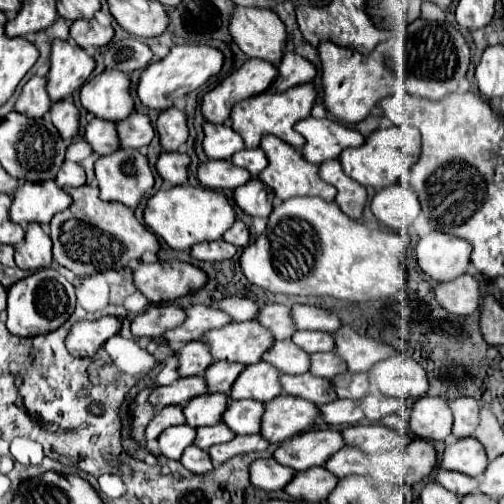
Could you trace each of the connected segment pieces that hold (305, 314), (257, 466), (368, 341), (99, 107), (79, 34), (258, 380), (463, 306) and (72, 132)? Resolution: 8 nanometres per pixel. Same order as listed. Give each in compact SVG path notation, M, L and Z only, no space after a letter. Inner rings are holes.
M295 305L293 321L297 329L315 329L325 333L335 333L341 327L341 319L335 313L309 305Z
M257 459L251 465L251 483L263 491L283 489L293 475L295 471L291 467L285 467L275 459Z
M343 325L335 333L335 353L345 359L349 371L369 371L381 359L387 359L395 353L395 349L377 339L359 335L353 327Z
M103 71L81 87L83 107L99 119L121 121L133 113L131 79L121 71Z
M77 19L71 23L71 39L83 49L97 49L111 43L113 27L103 27L97 19Z
M259 361L255 365L247 365L243 369L243 373L237 377L233 389L231 389L231 397L235 401L239 399L255 399L261 403L267 403L271 399L275 399L277 395L281 395L281 383L279 383L279 371L265 363Z
M461 275L449 283L439 283L435 287L435 297L439 305L453 315L471 315L481 303L479 283L471 275Z
M71 99L67 101L57 101L51 107L51 121L57 127L59 135L69 141L79 133L79 109Z

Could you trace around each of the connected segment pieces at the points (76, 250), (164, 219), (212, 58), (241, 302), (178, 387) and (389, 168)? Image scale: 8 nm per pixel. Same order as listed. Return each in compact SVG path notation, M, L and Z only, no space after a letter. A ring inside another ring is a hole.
M67 187L73 203L65 211L57 213L51 221L53 259L73 271L77 277L89 277L103 271L121 271L131 259L141 259L143 253L157 253L157 237L141 225L133 211L123 203L105 203L99 199L99 187Z
M189 183L167 191L157 191L153 197L149 197L143 215L145 225L177 251L189 251L191 245L201 241L217 241L235 223L235 209L221 191L193 187Z
M175 45L165 59L151 63L141 73L137 95L145 107L163 111L163 109L169 109L179 97L207 83L211 75L217 75L221 71L221 67L223 67L223 53L219 49L213 49L209 45Z
M227 297L219 301L219 307L221 311L229 313L235 321L257 319L257 313L259 313L259 303L249 297Z
M201 375L195 377L181 377L173 385L167 387L155 387L153 389L153 405L167 407L167 405L185 405L193 397L205 395L207 383Z
M391 125L387 129L377 129L373 131L367 141L361 147L347 147L339 161L341 167L345 171L345 175L349 175L351 179L355 179L361 185L369 185L375 189L383 189L385 185L393 185L399 183L403 177L407 177L409 169L413 167L413 163L419 159L421 153L421 135L415 127L397 127Z

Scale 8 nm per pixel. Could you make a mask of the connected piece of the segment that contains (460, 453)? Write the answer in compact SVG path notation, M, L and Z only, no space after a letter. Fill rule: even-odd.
M473 437L451 441L441 459L443 469L461 471L469 477L481 477L487 463L489 461L487 461L485 447Z

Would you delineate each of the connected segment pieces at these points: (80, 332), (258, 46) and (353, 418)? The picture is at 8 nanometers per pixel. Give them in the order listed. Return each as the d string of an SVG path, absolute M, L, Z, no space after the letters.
M101 317L99 321L79 321L67 335L67 349L73 357L93 357L101 345L117 335L121 321L117 317Z
M237 7L233 11L231 35L247 57L265 59L279 65L287 41L287 29L277 13L257 7Z
M337 399L319 409L321 409L321 417L329 425L355 425L363 419L363 409L359 401L353 399Z

